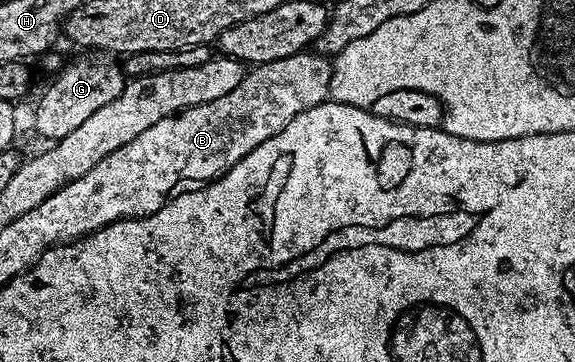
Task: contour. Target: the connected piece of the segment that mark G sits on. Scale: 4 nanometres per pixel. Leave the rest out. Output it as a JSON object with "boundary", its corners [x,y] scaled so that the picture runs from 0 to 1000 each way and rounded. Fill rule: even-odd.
{"boundary":[[[148,149],[143,166],[127,166],[113,191],[108,185],[97,202],[101,210],[94,215],[92,235],[73,260],[57,331],[64,340],[66,370],[80,376],[80,390],[97,392],[117,381],[117,370],[151,337],[165,304],[179,304],[186,282],[200,282],[200,271],[214,260],[221,213],[212,180],[195,177],[190,166],[167,166],[162,155],[167,152]]]}

